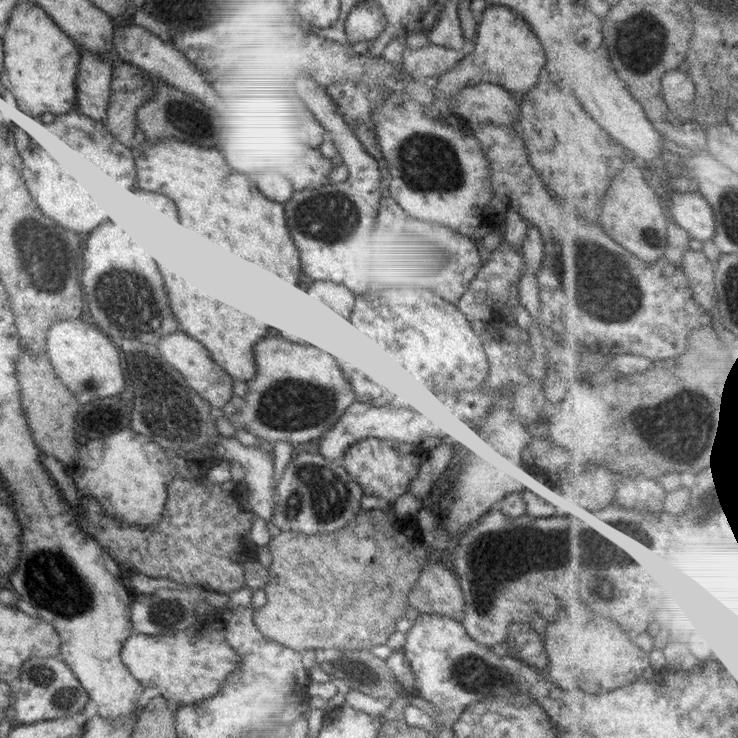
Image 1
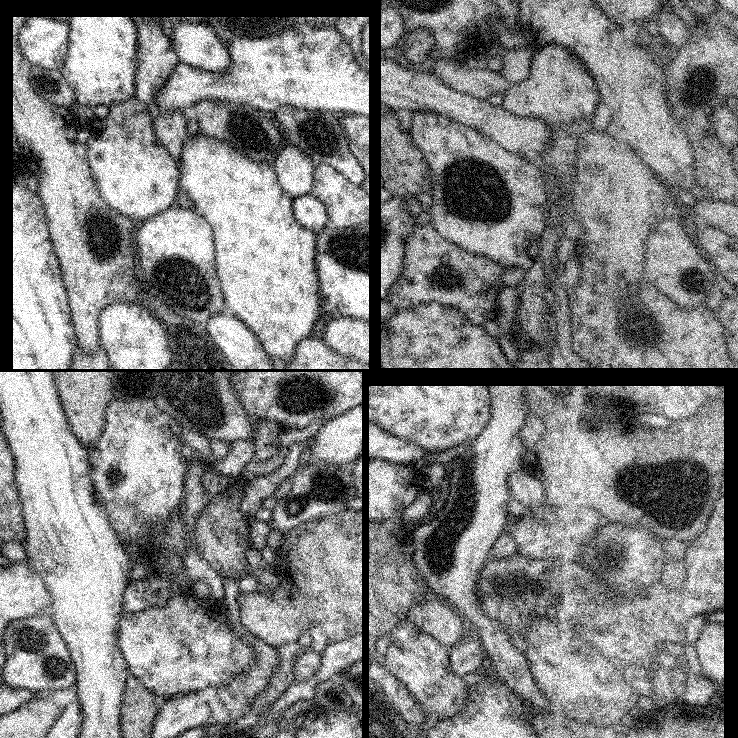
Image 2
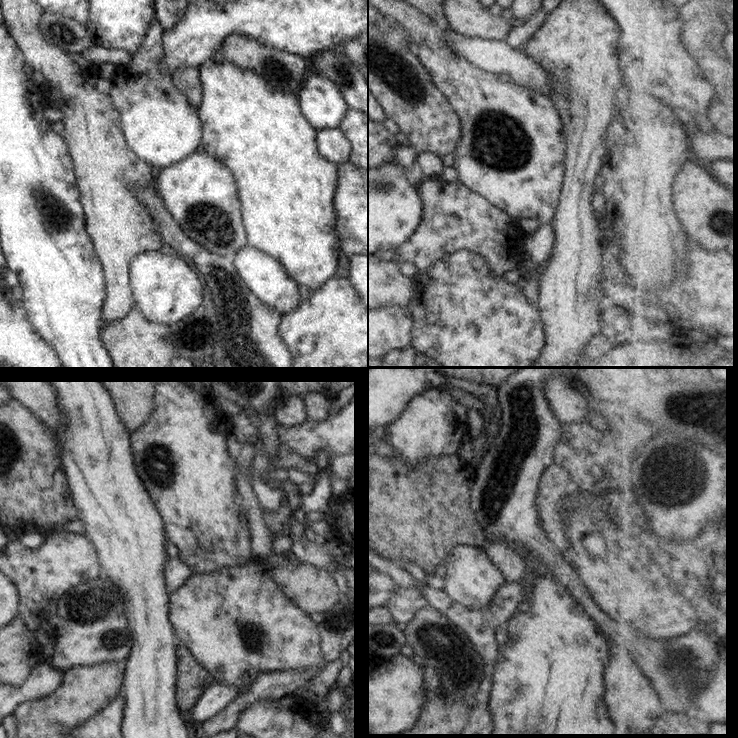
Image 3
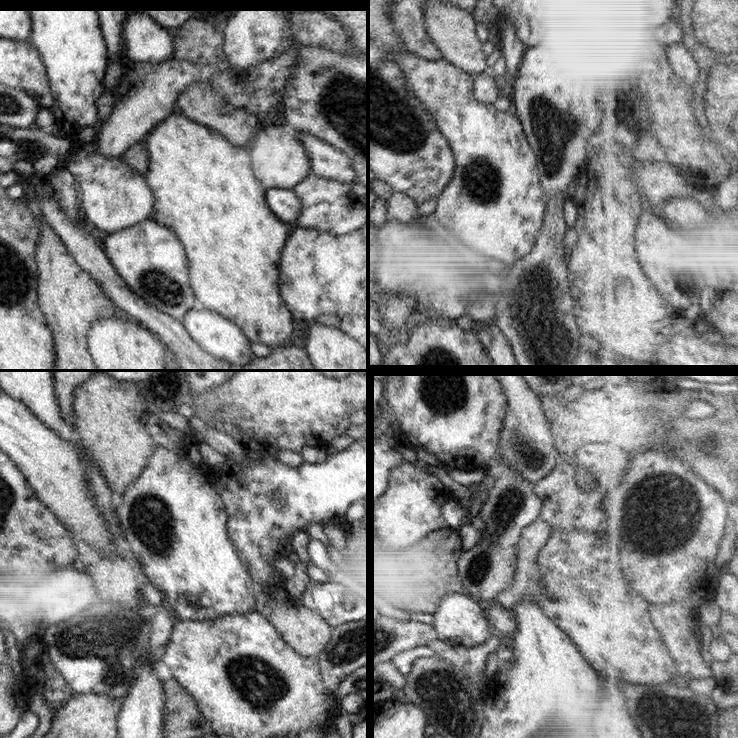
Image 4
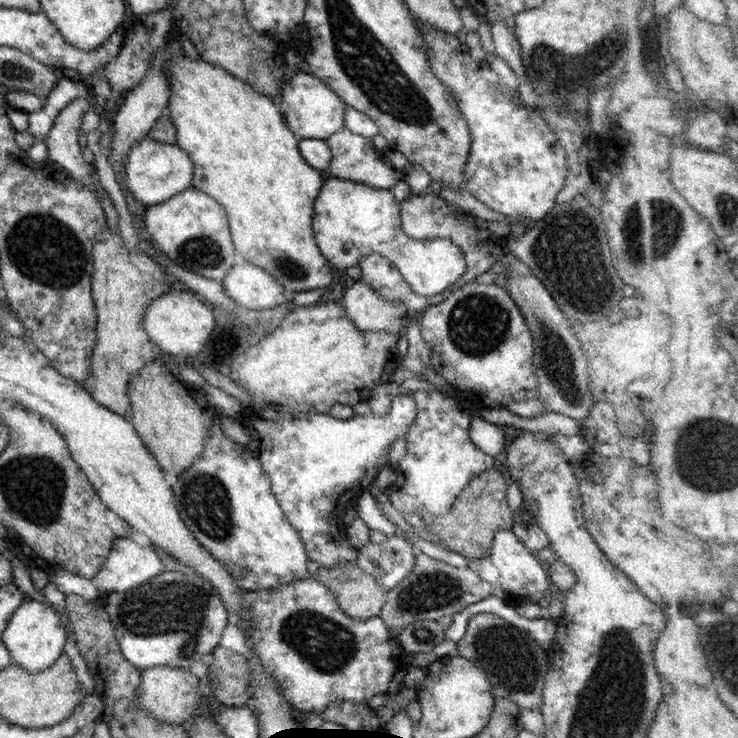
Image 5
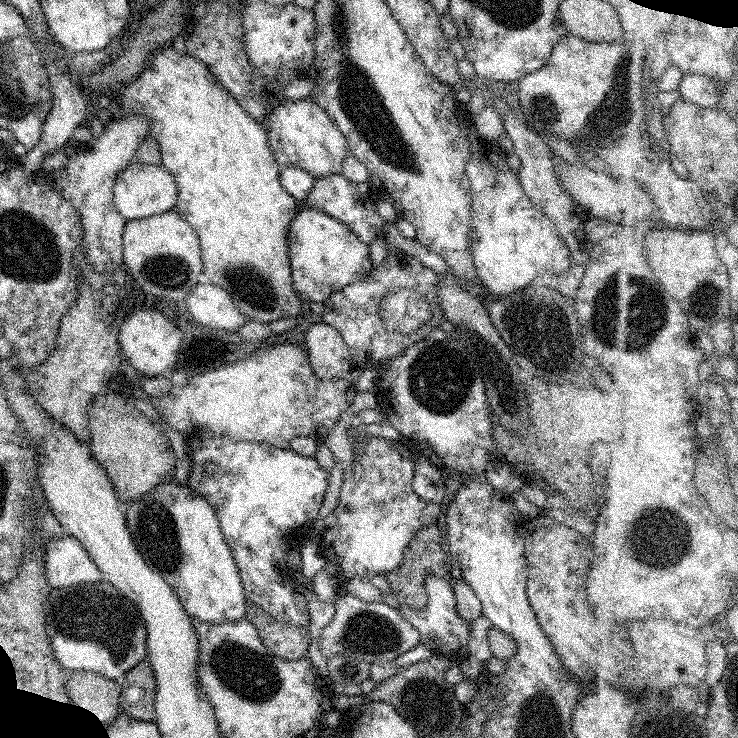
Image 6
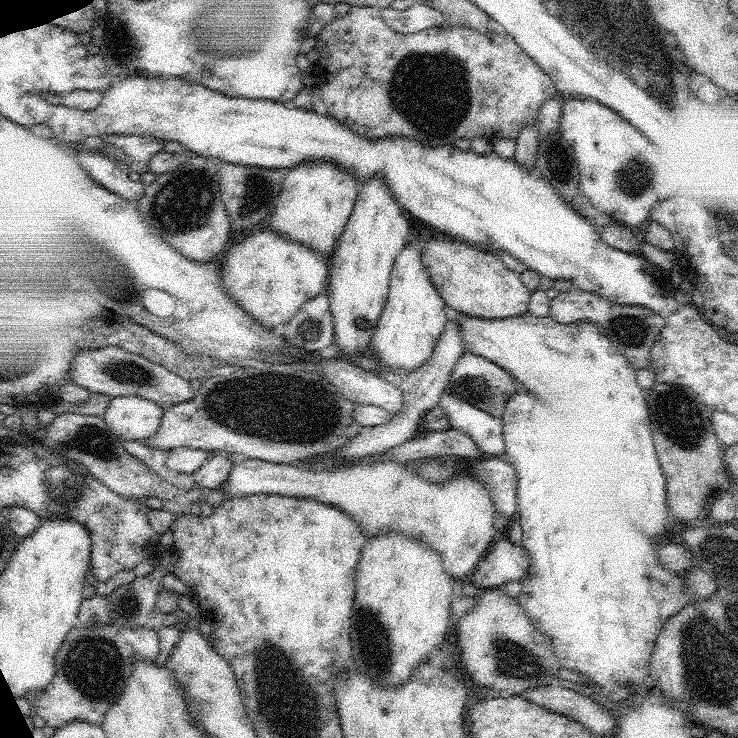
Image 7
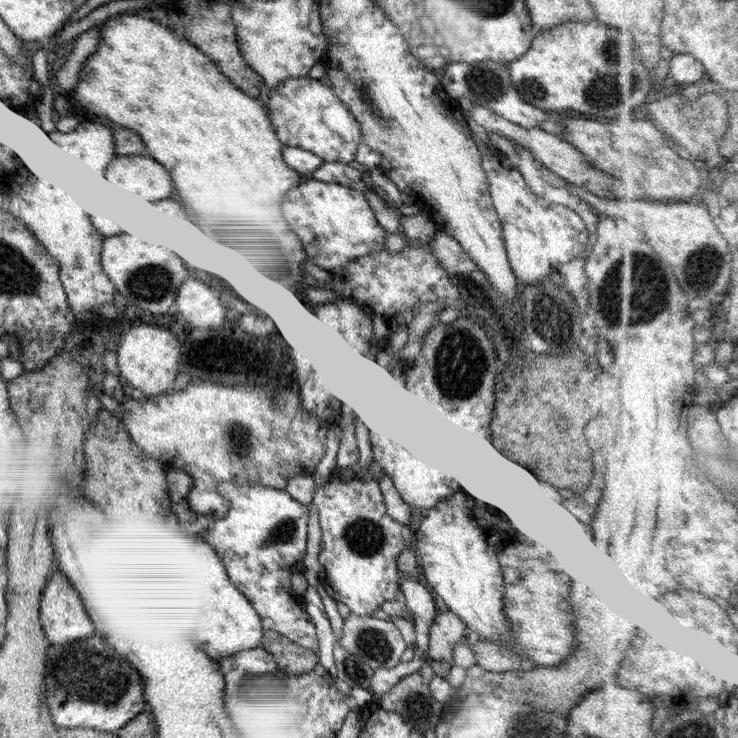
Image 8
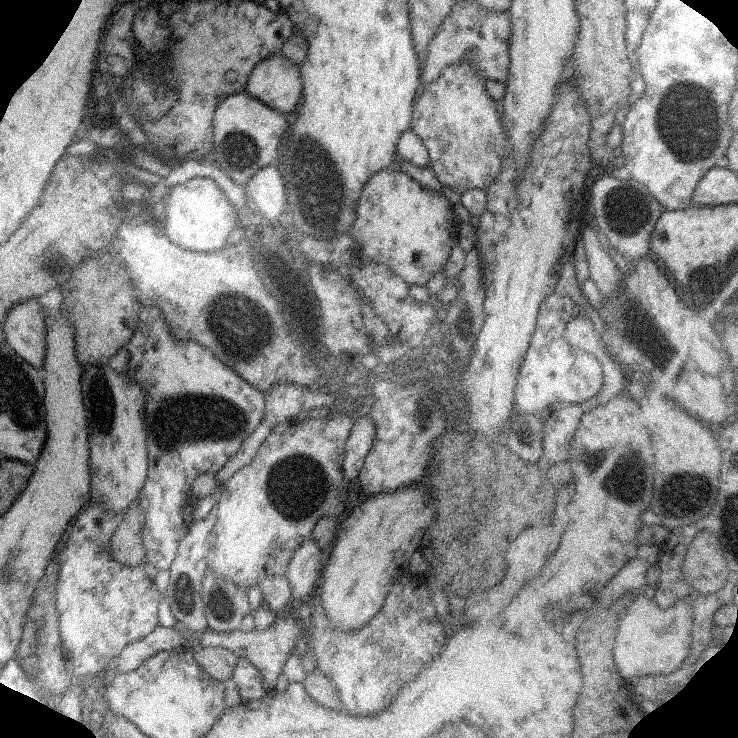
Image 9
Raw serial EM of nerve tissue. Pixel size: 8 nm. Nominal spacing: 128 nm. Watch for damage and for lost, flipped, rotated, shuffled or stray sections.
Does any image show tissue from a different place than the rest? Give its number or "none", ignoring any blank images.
7

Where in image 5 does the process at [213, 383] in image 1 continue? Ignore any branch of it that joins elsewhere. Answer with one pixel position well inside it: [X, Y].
[257, 290]

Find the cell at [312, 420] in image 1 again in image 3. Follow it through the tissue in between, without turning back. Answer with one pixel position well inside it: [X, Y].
[332, 333]

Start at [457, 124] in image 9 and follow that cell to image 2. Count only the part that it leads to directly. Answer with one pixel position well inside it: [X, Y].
[294, 169]

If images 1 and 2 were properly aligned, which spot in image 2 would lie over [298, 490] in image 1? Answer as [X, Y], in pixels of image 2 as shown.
[309, 484]

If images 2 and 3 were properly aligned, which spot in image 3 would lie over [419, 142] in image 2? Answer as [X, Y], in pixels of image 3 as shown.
[443, 92]

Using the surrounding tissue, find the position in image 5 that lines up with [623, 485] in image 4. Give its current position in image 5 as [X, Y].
[671, 431]

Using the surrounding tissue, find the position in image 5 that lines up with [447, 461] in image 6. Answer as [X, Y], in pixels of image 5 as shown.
[492, 405]

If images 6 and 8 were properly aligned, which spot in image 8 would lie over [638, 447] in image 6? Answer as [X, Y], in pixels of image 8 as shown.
[633, 432]

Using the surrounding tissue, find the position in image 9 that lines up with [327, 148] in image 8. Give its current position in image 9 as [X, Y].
[445, 165]

